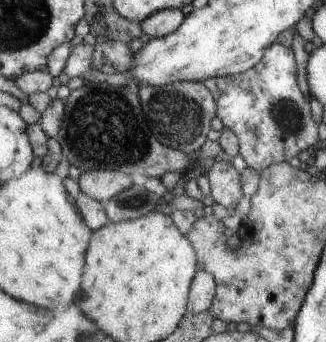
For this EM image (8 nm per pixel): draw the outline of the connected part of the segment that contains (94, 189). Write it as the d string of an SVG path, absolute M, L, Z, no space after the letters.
M120 170L82 171L78 182L81 192L104 202L134 185L133 176Z

